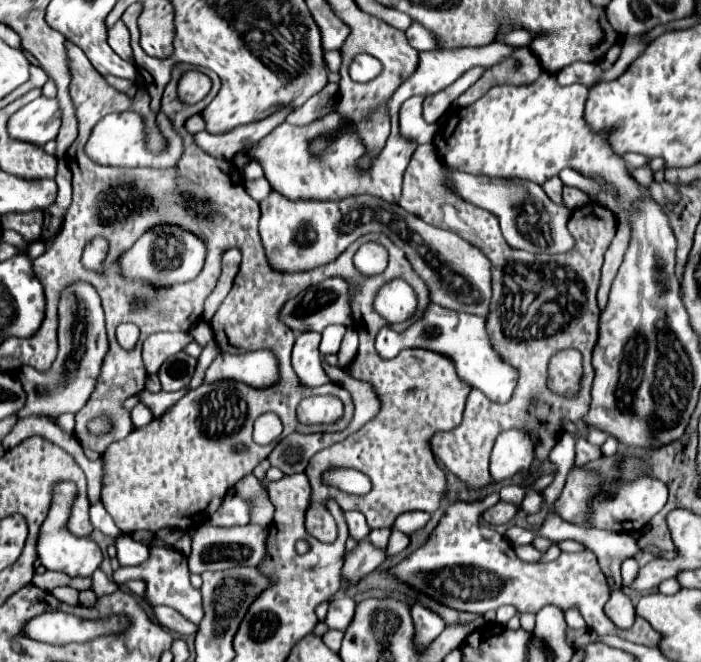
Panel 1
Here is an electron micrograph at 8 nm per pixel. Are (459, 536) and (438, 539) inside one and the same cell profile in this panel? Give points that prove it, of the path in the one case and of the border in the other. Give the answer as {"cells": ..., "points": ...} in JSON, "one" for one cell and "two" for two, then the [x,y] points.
{"cells":"one","points":[[459,549],[442,548]]}

